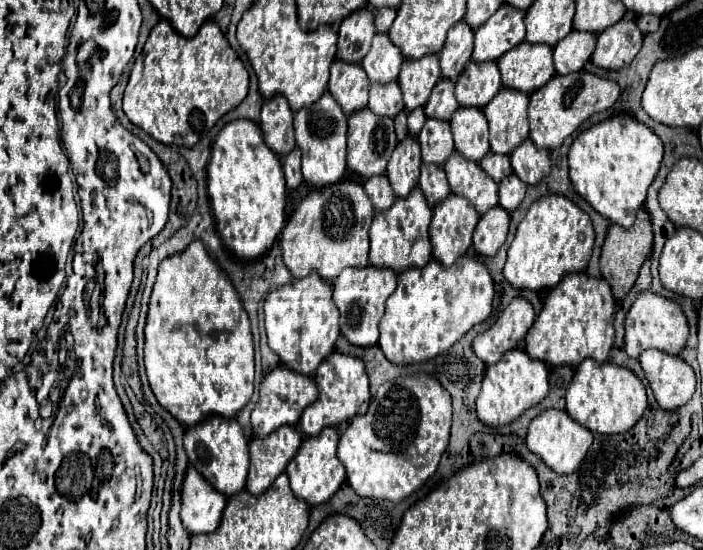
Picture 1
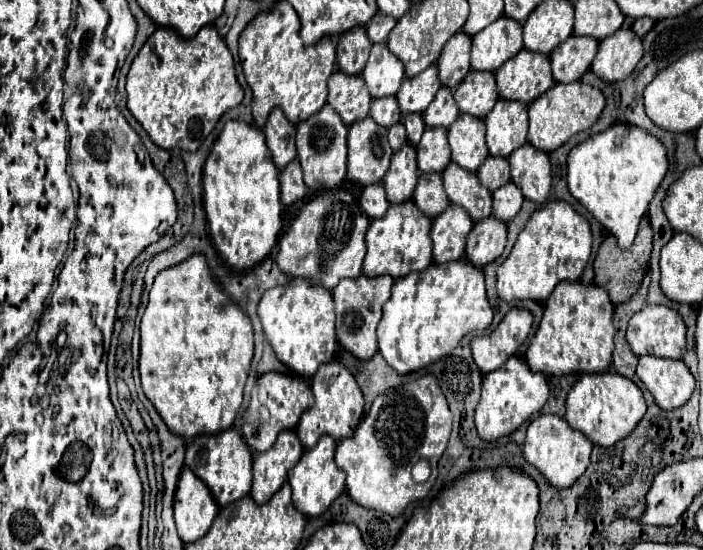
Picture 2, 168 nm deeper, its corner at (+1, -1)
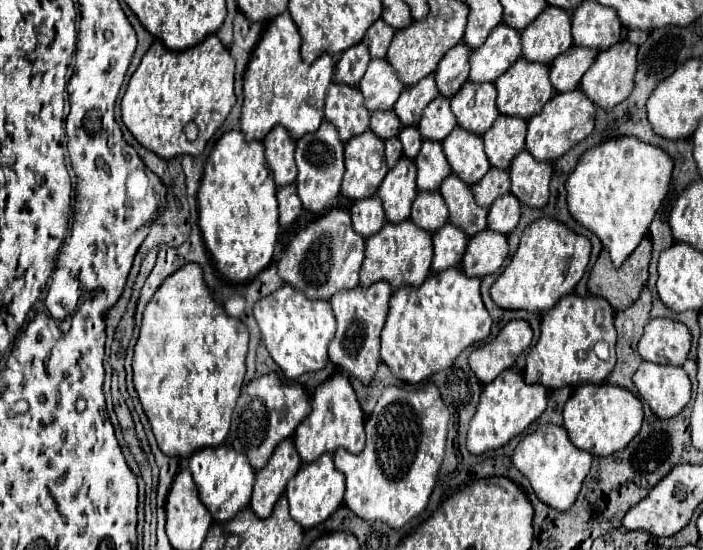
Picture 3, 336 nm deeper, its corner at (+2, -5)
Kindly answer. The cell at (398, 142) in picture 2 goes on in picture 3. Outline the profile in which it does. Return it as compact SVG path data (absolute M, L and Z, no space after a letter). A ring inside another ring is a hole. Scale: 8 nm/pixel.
M391 137L391 139L385 141L385 157L387 157L387 165L389 167L393 167L397 163L401 153L403 153L403 147L401 147L399 137Z

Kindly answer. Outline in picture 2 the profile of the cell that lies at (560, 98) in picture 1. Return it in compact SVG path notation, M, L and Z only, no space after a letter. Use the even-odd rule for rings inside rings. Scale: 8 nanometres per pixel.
M574 81L574 83L556 83L554 87L550 87L546 93L542 93L536 101L532 101L528 105L528 117L530 117L530 131L528 131L528 143L532 143L536 149L544 151L544 153L552 153L556 151L560 145L564 145L572 135L592 127L602 109L604 109L604 95L602 91L582 83L582 81Z

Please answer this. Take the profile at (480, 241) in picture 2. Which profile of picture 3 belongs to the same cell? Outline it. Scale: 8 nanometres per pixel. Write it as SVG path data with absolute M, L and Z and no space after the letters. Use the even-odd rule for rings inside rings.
M485 229L469 239L463 255L463 271L469 277L485 277L495 273L507 259L507 237Z

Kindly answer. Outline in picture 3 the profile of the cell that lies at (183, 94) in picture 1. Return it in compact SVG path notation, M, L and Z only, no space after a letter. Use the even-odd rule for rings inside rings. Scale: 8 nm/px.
M209 35L201 43L197 43L193 49L183 49L183 51L173 51L163 41L155 39L153 45L143 55L137 71L129 79L127 91L121 101L121 115L123 115L121 119L139 143L143 147L149 147L159 157L169 159L169 157L177 157L185 153L191 153L193 157L197 157L235 105L233 75L235 75L235 61L229 55L229 49L219 41L217 35ZM189 123L195 123L199 129L195 141L187 139L185 129Z

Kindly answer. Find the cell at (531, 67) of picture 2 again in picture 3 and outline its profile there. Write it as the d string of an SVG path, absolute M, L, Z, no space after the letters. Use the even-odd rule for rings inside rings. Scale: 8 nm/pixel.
M523 57L513 63L497 81L497 109L503 115L517 115L521 119L529 119L533 113L539 113L543 105L553 97L553 85L549 81L549 67L533 61L525 61Z

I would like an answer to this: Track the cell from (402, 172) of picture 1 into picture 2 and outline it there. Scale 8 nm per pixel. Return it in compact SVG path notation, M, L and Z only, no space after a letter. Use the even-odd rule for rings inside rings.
M410 143L402 145L398 153L392 155L392 163L388 173L384 175L384 189L390 203L404 203L412 199L414 187L418 181L418 165L416 153Z

